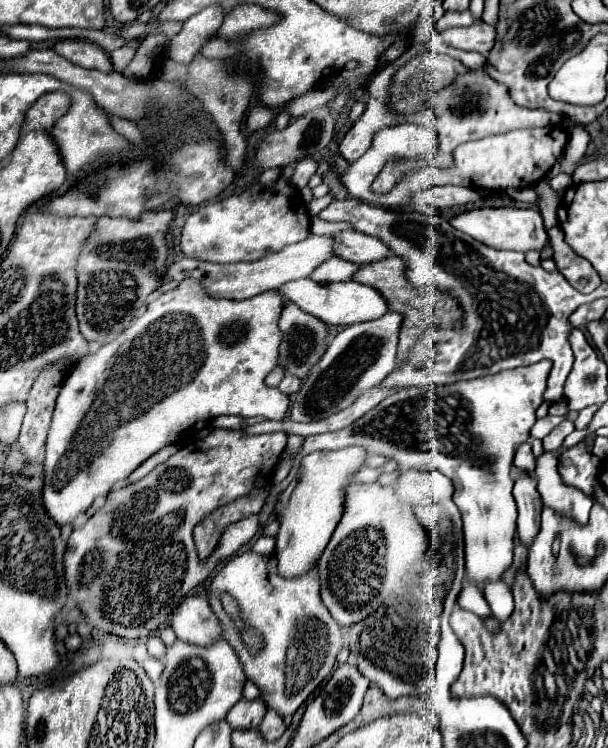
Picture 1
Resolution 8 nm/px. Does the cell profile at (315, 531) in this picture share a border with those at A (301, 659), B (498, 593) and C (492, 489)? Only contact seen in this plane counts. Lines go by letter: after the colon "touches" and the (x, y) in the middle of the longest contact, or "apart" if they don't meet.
A: touches (288, 577)
B: apart
C: touches (330, 449)

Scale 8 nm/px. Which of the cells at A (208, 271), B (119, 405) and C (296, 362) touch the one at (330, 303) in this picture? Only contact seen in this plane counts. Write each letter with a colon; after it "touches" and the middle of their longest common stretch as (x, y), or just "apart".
A: touches (292, 280)
B: touches (280, 296)
C: touches (308, 313)

